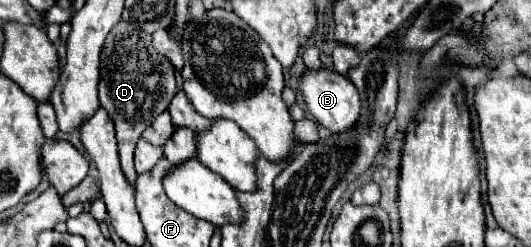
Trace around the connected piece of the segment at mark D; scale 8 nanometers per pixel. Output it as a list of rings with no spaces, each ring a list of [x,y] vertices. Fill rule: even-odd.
[[[119,22],[105,40],[101,52],[101,80],[99,80],[99,100],[103,108],[111,114],[117,130],[119,160],[127,182],[133,186],[137,172],[133,168],[133,150],[141,132],[161,114],[171,98],[175,96],[175,76],[173,66],[167,58],[159,56],[151,46],[151,34],[137,30],[131,22]]]

